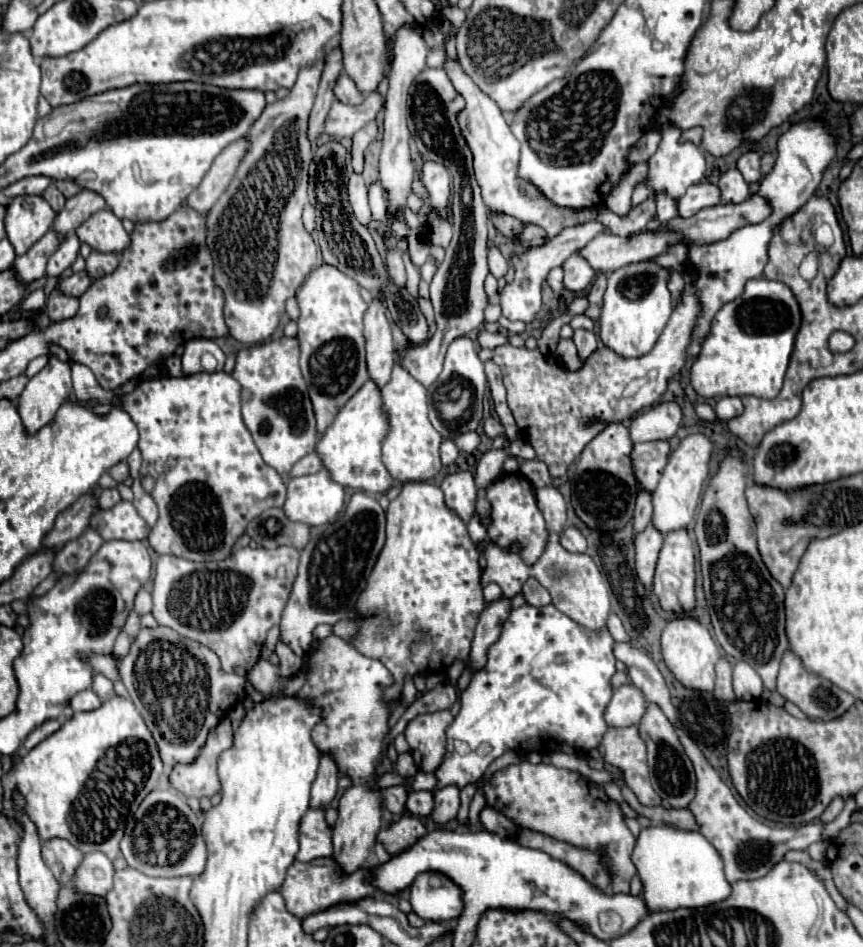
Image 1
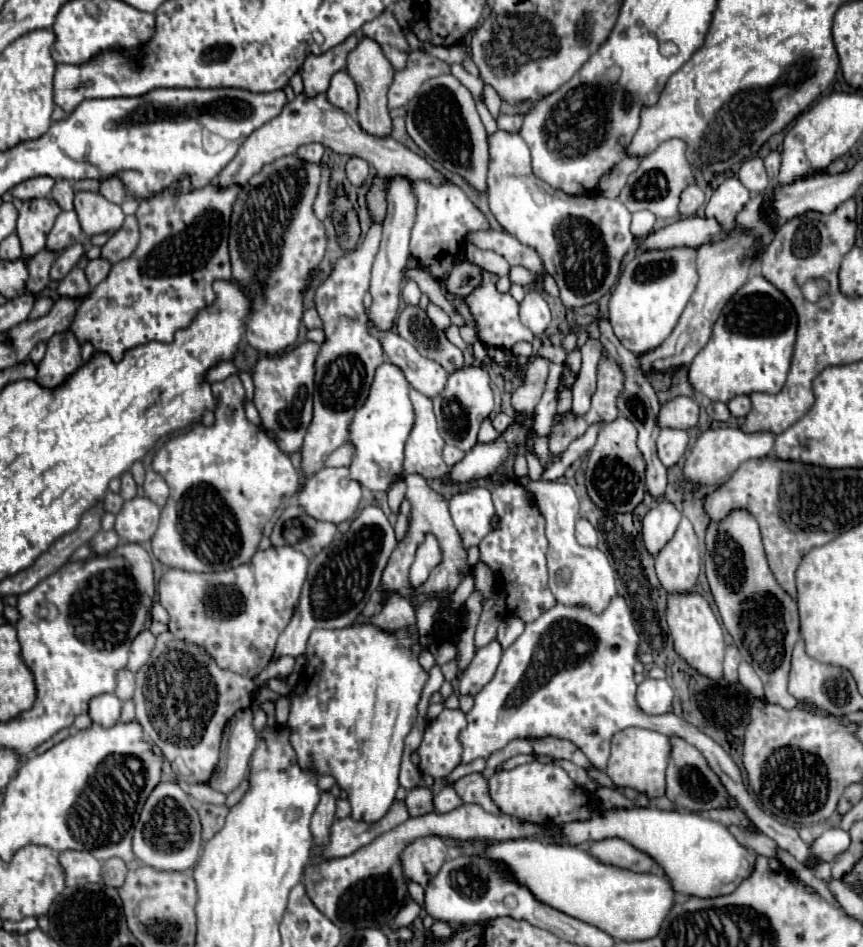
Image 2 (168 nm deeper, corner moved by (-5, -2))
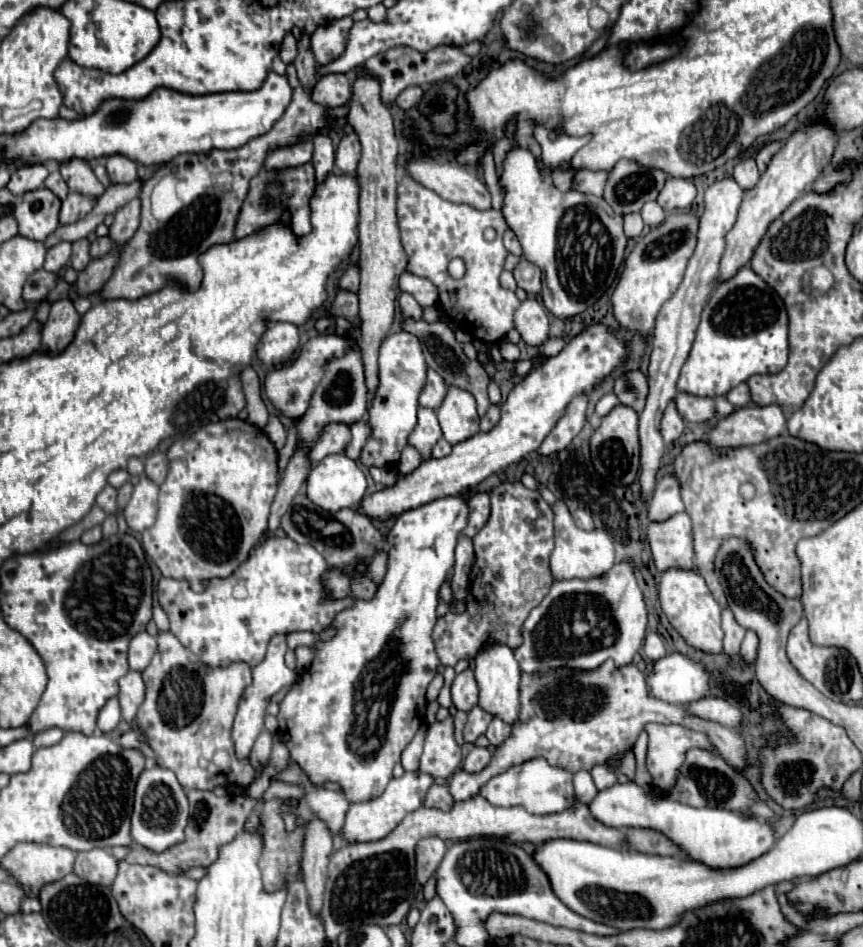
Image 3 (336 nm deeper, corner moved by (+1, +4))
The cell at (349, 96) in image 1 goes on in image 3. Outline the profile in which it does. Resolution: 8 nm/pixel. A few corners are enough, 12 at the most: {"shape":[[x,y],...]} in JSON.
{"shape":[[326,74],[310,98],[332,108],[344,106],[352,94],[344,74]]}

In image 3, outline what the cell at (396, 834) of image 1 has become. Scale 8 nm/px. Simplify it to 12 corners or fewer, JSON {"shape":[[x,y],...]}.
{"shape":[[432,836],[416,848],[420,884],[436,872],[446,844]]}

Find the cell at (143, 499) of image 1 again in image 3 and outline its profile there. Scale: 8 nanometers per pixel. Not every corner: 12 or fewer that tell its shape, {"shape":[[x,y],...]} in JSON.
{"shape":[[152,452],[146,474],[162,484],[168,474],[166,452]]}

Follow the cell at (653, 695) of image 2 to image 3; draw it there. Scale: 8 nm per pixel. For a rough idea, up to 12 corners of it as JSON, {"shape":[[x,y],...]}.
{"shape":[[672,652],[654,662],[654,698],[688,704],[706,696],[712,672]]}

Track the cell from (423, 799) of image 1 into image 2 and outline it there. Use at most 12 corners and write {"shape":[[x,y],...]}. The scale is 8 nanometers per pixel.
{"shape":[[444,786],[434,796],[434,812],[446,814],[462,800],[452,786]]}

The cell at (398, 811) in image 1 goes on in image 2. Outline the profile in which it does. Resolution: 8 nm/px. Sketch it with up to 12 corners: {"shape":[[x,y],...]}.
{"shape":[[412,788],[406,802],[410,816],[432,812],[430,788]]}

